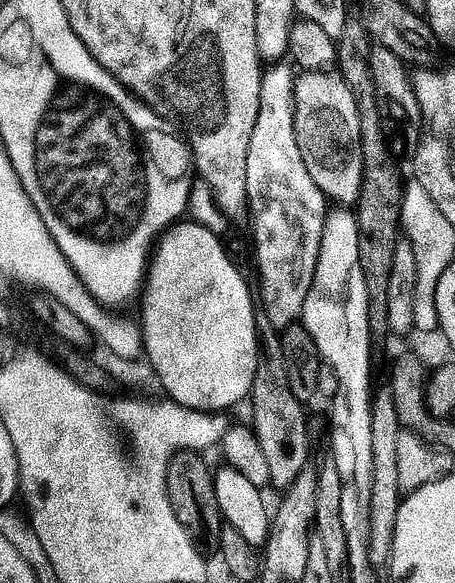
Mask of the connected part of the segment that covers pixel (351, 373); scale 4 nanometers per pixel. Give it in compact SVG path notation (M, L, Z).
M329 236L329 248L321 242L321 252L318 254L317 270L314 272L313 286L309 290L308 299L300 318L302 326L313 338L322 361L334 367L337 372L339 386L333 390L335 399L331 402L331 450L337 471L344 482L341 492L341 522L344 524L345 540L359 542L359 538L370 538L370 492L373 484L373 445L371 404L373 385L371 386L371 348L373 341L369 328L369 294L365 276L359 260L359 252L351 252L349 242L343 236Z

